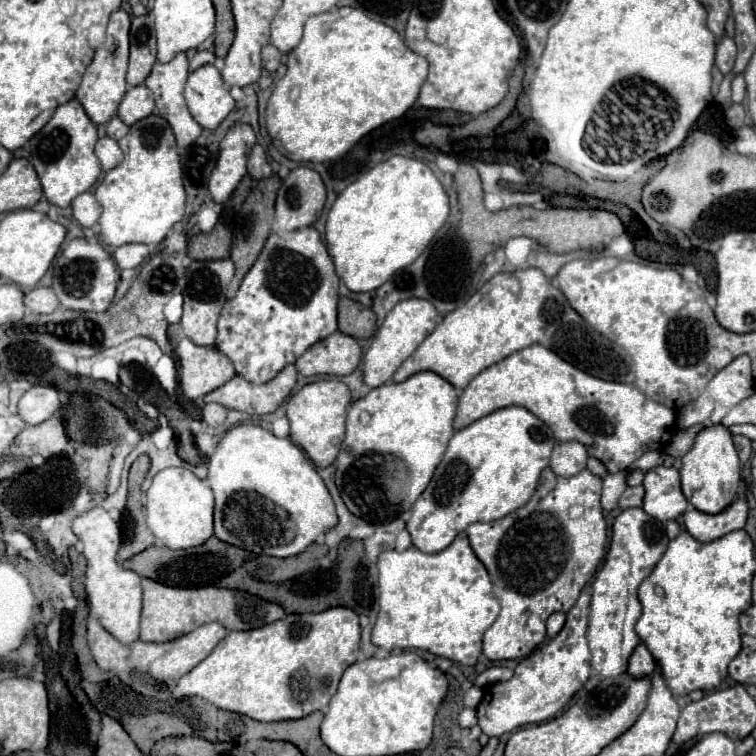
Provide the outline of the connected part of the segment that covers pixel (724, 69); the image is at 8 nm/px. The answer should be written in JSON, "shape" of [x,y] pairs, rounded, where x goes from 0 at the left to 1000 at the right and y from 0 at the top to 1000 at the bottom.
{"shape":[[[958,48],[947,63],[947,87],[952,90],[955,98],[963,98],[968,93],[971,77],[974,77],[974,58],[966,48]]]}

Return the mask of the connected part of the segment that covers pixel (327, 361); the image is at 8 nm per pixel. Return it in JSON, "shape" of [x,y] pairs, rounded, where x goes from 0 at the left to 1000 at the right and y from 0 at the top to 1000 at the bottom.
{"shape":[[[447,437],[407,460],[407,466],[402,466],[397,476],[392,476],[392,487],[399,497],[458,497],[471,489],[471,484],[476,481],[476,471],[479,463],[474,450]]]}

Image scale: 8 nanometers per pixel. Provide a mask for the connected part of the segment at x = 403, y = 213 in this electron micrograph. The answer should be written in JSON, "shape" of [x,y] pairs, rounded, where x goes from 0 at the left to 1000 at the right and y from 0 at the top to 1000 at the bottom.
{"shape":[[[519,206],[479,230],[455,254],[447,257],[431,291],[434,333],[442,344],[444,362],[466,386],[489,386],[505,378],[524,357],[545,349],[587,299],[595,280],[593,257],[566,217],[550,209]]]}

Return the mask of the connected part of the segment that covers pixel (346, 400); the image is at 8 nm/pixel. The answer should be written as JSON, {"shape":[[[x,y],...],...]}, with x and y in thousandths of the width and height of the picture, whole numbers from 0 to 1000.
{"shape":[[[450,503],[410,505],[392,521],[386,521],[378,534],[386,585],[392,590],[399,590],[410,603],[410,608],[423,619],[437,616],[447,603],[450,587],[455,582],[455,558],[460,534],[463,534],[463,516]]]}

